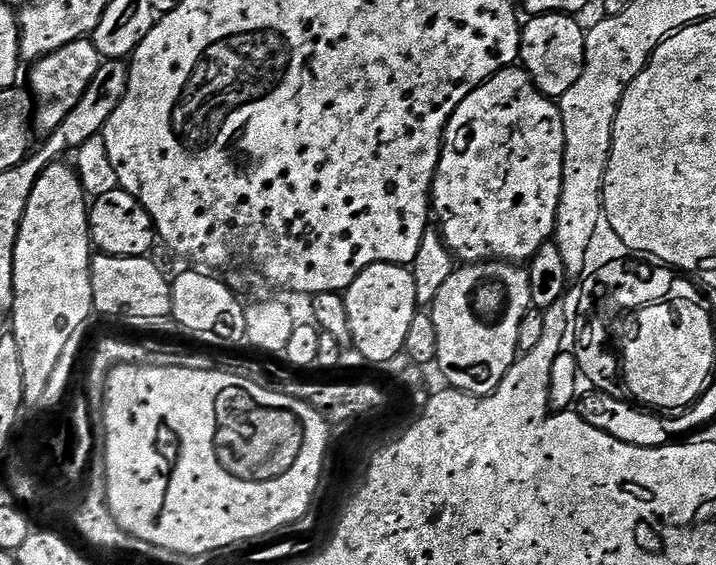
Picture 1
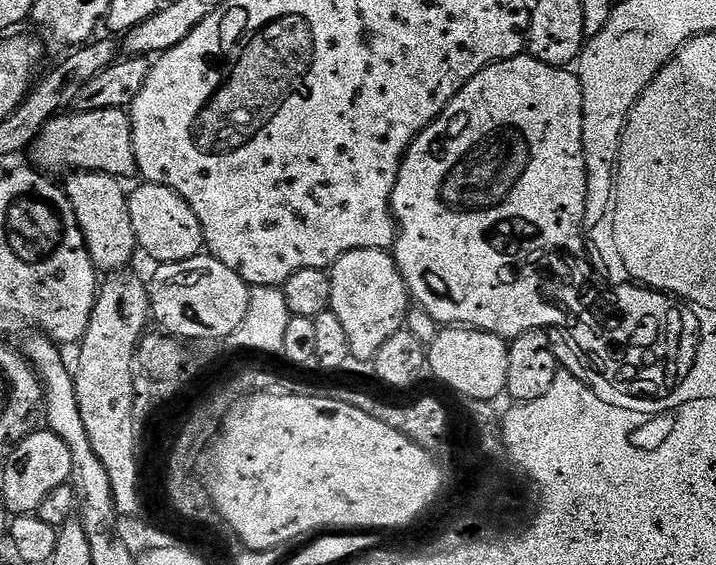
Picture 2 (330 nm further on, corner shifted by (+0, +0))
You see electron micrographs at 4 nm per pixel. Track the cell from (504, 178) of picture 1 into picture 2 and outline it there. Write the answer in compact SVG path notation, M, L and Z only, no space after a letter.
M521 54L510 58L509 60L500 60L496 64L488 64L474 78L470 78L470 82L466 82L466 86L457 96L451 100L446 106L446 110L434 123L426 130L422 130L417 134L416 140L408 147L408 151L404 153L404 161L400 164L398 170L398 182L394 186L394 194L392 195L392 214L396 218L397 234L396 243L394 245L394 255L396 257L396 265L402 274L402 278L408 287L408 295L421 308L426 310L426 314L430 314L430 318L434 318L436 323L441 326L463 326L466 328L477 328L480 332L489 332L495 336L501 336L505 342L511 342L517 336L526 334L527 332L538 332L550 328L559 328L564 323L565 315L563 307L565 305L566 294L577 291L584 286L589 277L591 277L594 269L590 263L590 248L586 243L586 229L584 227L584 215L586 214L586 206L588 205L588 167L586 166L586 158L584 157L584 103L582 102L582 86L580 85L580 77L575 71L568 68L555 68L546 62L536 60L530 54Z

